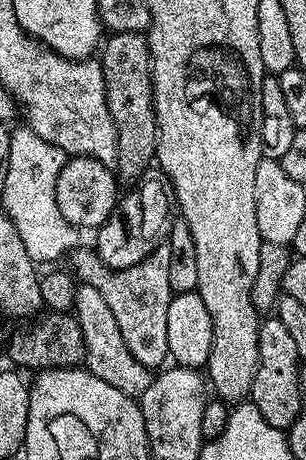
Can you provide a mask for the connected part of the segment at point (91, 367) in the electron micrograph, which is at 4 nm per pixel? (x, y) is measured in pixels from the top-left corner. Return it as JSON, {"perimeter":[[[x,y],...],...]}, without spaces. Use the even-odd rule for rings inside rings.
{"perimeter":[[[81,283],[73,294],[72,314],[75,316],[79,329],[83,333],[85,346],[84,366],[99,381],[107,381],[107,385],[115,385],[128,395],[139,397],[151,385],[154,372],[148,367],[139,365],[131,351],[127,349],[127,341],[123,341],[123,333],[119,333],[119,325],[115,321],[115,313],[107,309],[107,301],[103,301],[103,293],[91,285]]]}

